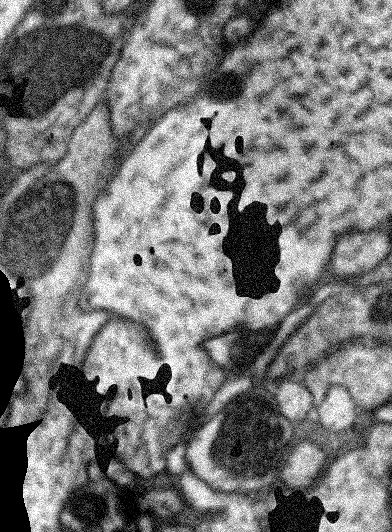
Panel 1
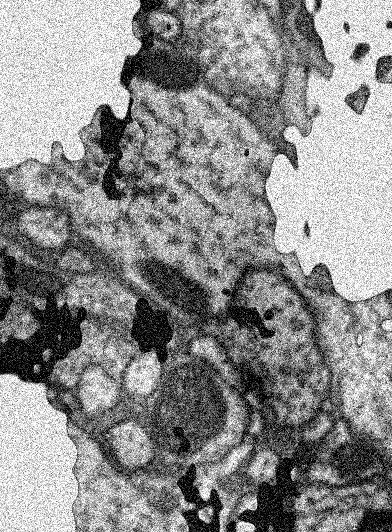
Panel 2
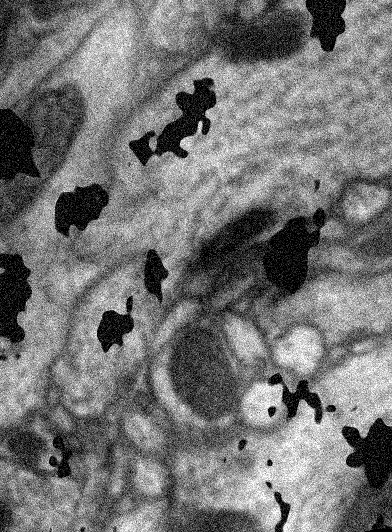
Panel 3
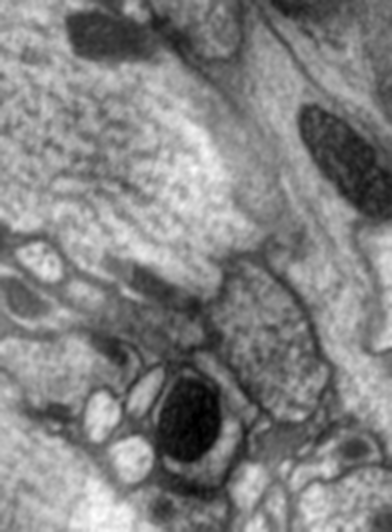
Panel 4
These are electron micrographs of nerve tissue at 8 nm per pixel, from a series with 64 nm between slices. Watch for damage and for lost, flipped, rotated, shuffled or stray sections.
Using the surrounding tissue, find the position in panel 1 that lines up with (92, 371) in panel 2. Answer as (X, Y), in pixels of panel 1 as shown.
(343, 392)

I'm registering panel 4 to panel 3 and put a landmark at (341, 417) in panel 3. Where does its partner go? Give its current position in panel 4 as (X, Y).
(71, 503)

